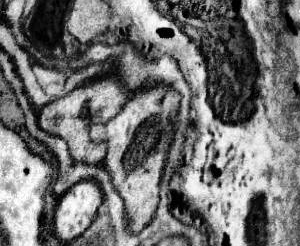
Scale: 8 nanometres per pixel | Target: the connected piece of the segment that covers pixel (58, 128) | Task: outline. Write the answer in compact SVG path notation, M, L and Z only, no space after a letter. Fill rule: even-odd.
M116 77L94 81L88 87L80 87L76 91L72 91L70 95L60 97L60 99L52 101L50 105L42 107L38 113L38 127L50 135L64 139L68 143L68 151L70 151L70 157L74 163L96 165L96 163L102 163L102 159L104 159L104 143L94 145L90 141L90 135L88 135L90 125L108 123L124 107L124 103L128 99L130 99L130 91L126 91Z

